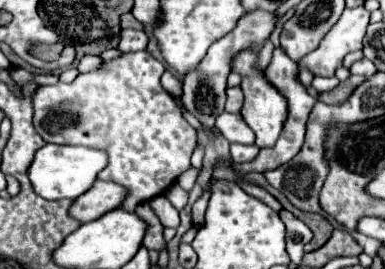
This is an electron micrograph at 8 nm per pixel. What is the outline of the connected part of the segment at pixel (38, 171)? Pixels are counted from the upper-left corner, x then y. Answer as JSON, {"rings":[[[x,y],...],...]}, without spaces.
{"rings":[[[44,145],[36,151],[32,165],[28,167],[28,179],[36,195],[44,199],[76,199],[86,193],[96,181],[98,171],[106,167],[106,153],[86,147],[70,145]]]}

